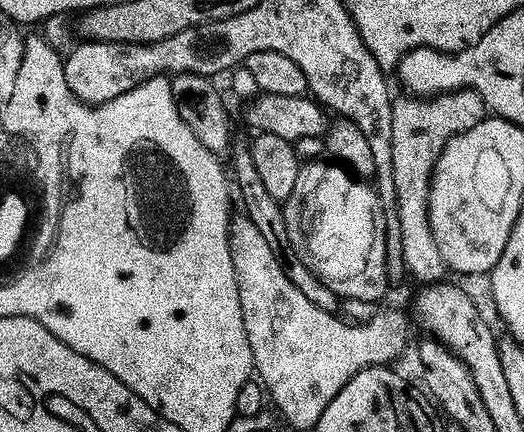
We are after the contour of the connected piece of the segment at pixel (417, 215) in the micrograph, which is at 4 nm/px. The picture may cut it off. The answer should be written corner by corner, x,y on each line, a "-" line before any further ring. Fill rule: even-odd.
473,89
443,91
441,95
429,97
405,98
395,98
390,105
392,109
392,185
396,187
394,210
398,212
400,221
400,245
402,246
406,274
411,280
414,278
418,285
429,285
445,280
448,275
444,257
440,257
440,245
436,245
436,241
432,237
432,225
428,213
430,178
444,145
448,145
448,141
452,137
480,125
480,121
487,118
488,108
486,102

